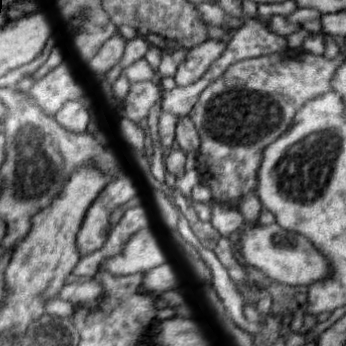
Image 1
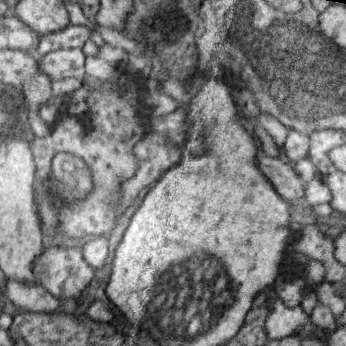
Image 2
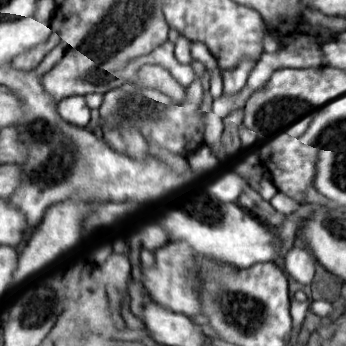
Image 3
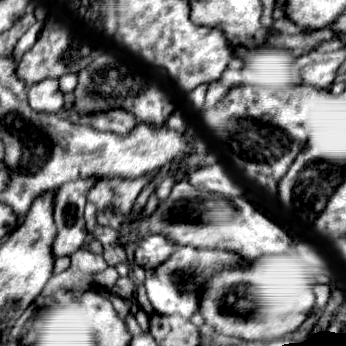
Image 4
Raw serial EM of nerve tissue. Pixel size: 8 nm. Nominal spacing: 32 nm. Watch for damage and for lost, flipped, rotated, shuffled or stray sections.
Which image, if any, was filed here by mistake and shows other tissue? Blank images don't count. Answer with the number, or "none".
2

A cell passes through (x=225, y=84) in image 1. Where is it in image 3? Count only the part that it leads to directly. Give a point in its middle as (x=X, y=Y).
(x=288, y=114)

